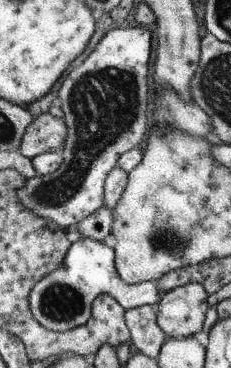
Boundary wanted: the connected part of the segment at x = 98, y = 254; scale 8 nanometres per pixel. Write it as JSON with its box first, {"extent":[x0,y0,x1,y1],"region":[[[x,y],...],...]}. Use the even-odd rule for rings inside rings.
{"extent":[31,237,159,331],"region":[[[83,237],[73,243],[64,260],[64,266],[53,271],[51,275],[40,280],[31,292],[31,309],[33,316],[45,327],[53,331],[68,331],[79,327],[91,316],[92,304],[98,295],[109,293],[125,309],[154,305],[159,300],[154,281],[129,284],[118,273],[115,263],[115,248],[104,243]]]}

